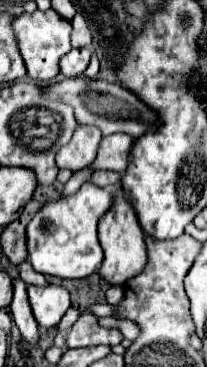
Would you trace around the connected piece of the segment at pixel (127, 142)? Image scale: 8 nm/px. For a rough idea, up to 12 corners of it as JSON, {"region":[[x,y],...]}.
{"region":[[127,134],[105,136],[95,170],[127,170],[133,142]]}

